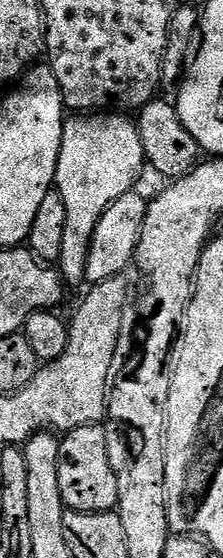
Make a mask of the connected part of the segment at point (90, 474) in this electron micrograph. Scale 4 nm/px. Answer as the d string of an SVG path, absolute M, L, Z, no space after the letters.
M104 425L84 426L68 431L60 439L59 448L59 492L65 501L66 510L78 510L84 514L108 514L118 509L121 501L122 479L117 479L113 462L109 459L109 438Z

